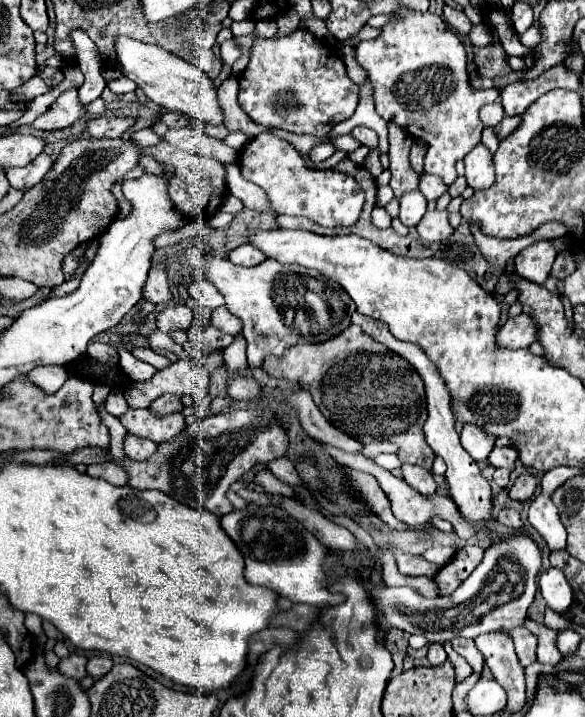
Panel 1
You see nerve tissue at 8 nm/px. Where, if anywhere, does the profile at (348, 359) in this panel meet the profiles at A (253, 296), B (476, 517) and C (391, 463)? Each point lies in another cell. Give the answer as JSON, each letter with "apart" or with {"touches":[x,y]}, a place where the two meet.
{"A":{"touches":[305,343]},"B":{"touches":[414,369]},"C":{"touches":[398,458]}}

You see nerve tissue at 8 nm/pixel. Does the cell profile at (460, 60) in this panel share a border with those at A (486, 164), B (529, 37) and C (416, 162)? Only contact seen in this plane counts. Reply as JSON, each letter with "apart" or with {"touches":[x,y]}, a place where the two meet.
{"A":{"touches":[471,149]},"B":"apart","C":{"touches":[425,151]}}

